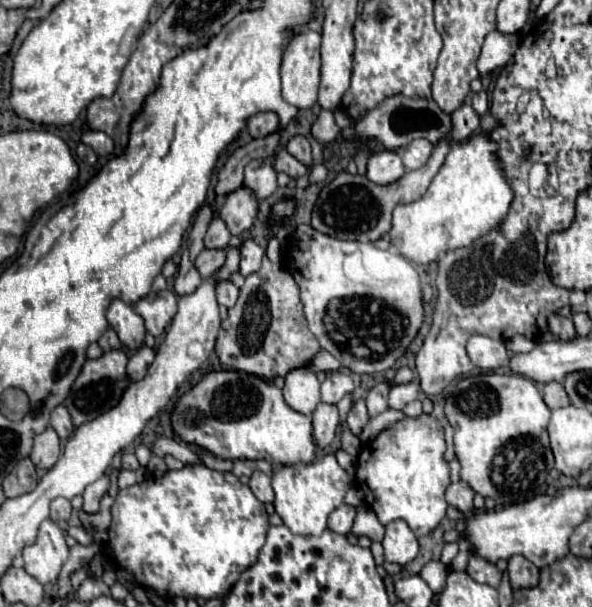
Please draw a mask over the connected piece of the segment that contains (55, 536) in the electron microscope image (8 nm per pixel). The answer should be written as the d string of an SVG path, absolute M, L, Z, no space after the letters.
M46 519L40 525L36 545L26 547L22 557L24 557L24 569L34 579L38 579L44 587L54 585L62 565L68 559L68 545L64 541L62 529L54 521Z

